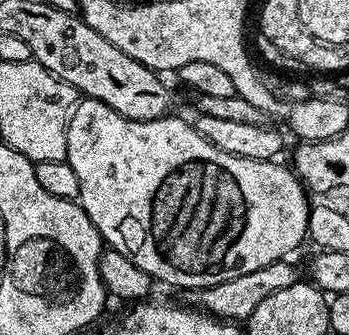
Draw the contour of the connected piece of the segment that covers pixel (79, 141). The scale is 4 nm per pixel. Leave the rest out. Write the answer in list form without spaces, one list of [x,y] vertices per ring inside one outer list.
[[[83,98],[81,102],[74,108],[74,112],[70,114],[70,124],[68,125],[68,153],[66,154],[66,162],[72,165],[72,169],[76,169],[76,181],[80,181],[80,193],[77,202],[81,203],[82,208],[88,213],[88,217],[92,221],[92,225],[96,225],[96,229],[102,234],[102,242],[111,251],[119,251],[127,255],[133,263],[140,265],[140,269],[144,269],[144,273],[150,275],[151,280],[167,283],[170,287],[190,287],[189,289],[197,289],[199,287],[211,287],[212,285],[220,285],[220,281],[232,281],[232,277],[244,277],[244,273],[256,273],[256,269],[264,269],[264,265],[272,265],[277,259],[286,259],[289,251],[294,251],[301,245],[302,239],[307,238],[306,230],[308,229],[308,217],[310,216],[311,200],[308,201],[308,192],[302,185],[302,180],[294,174],[289,166],[281,167],[281,162],[271,161],[269,159],[249,159],[248,157],[236,157],[232,153],[224,153],[224,149],[216,149],[216,145],[212,145],[212,141],[208,141],[204,136],[195,129],[193,122],[177,119],[174,113],[167,113],[161,119],[129,119],[120,113],[116,113],[116,109],[112,109],[108,105],[104,105],[104,101],[96,101],[95,99]]]

